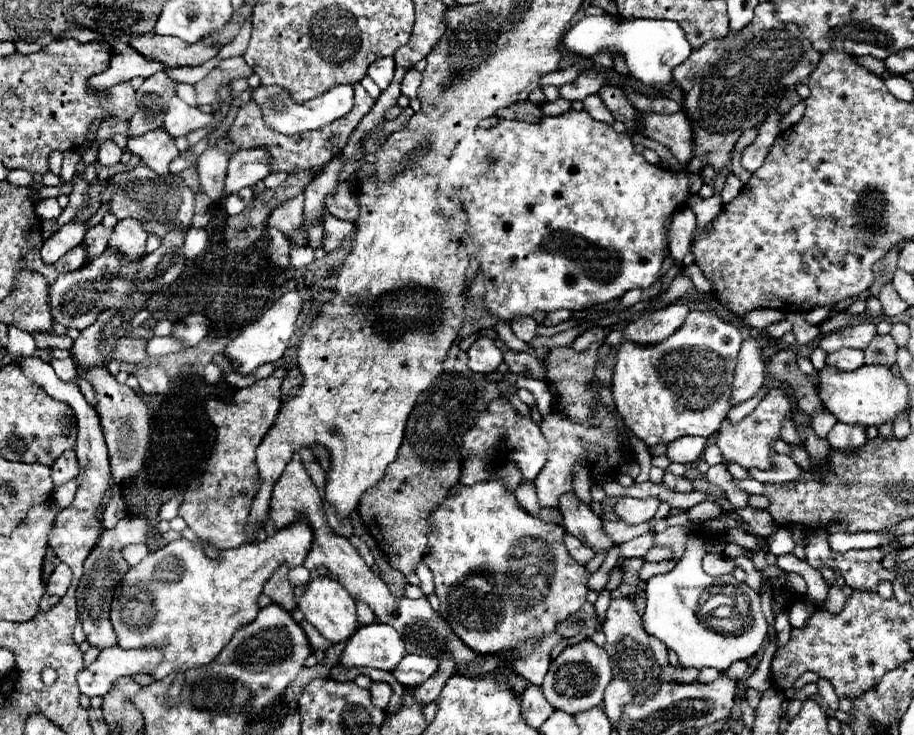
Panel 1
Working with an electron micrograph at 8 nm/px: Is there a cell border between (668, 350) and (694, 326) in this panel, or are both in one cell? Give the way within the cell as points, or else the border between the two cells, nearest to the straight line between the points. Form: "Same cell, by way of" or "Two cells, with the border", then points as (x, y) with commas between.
Same cell, by way of (679, 339)

